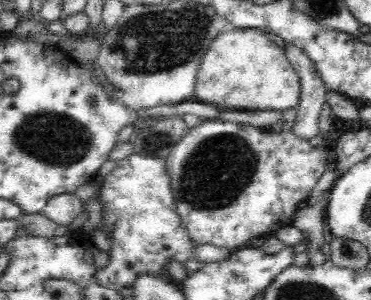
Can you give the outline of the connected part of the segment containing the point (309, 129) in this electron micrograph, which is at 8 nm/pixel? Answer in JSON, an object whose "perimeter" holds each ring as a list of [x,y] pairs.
{"perimeter":[[[286,43],[283,50],[301,83],[299,104],[295,107],[297,112],[292,131],[297,138],[311,140],[318,134],[319,112],[323,104],[326,104],[329,90],[322,82],[317,68],[303,54],[303,51],[299,51],[297,47],[289,43]]]}

